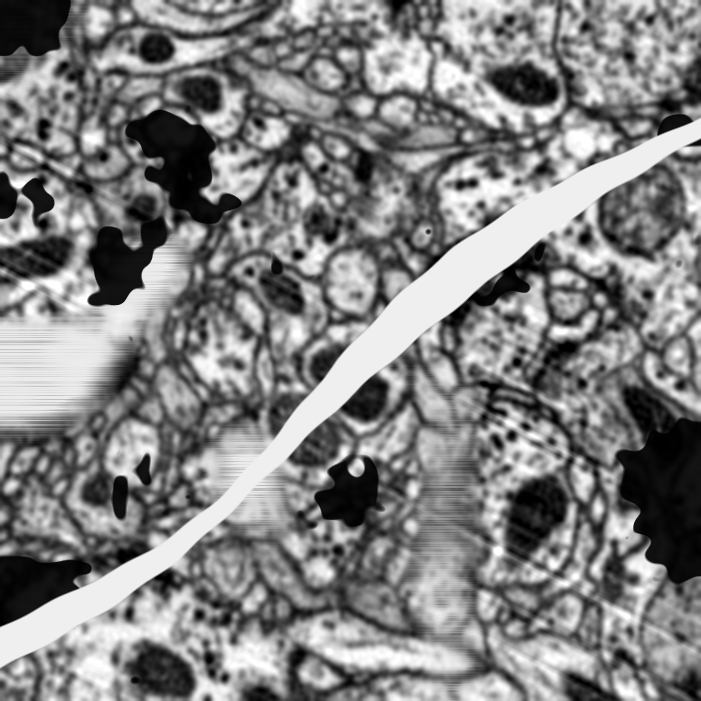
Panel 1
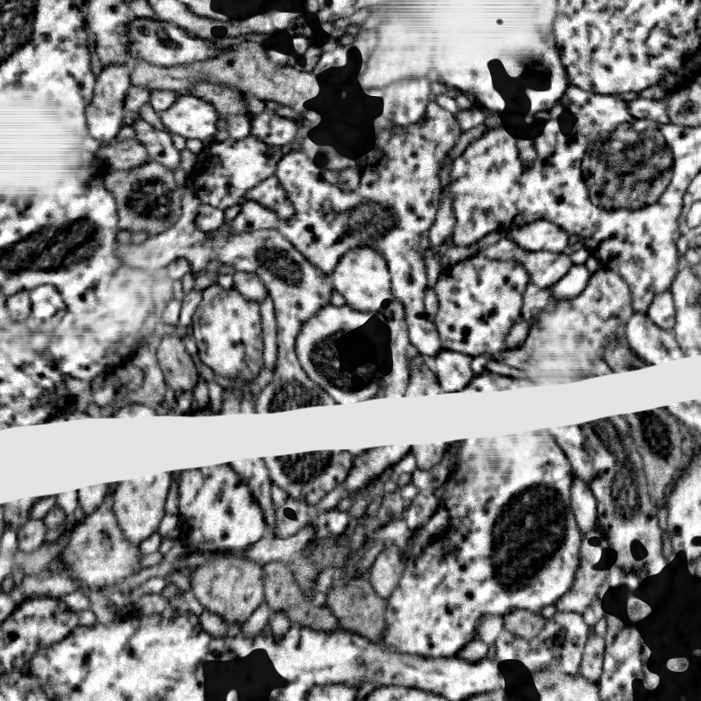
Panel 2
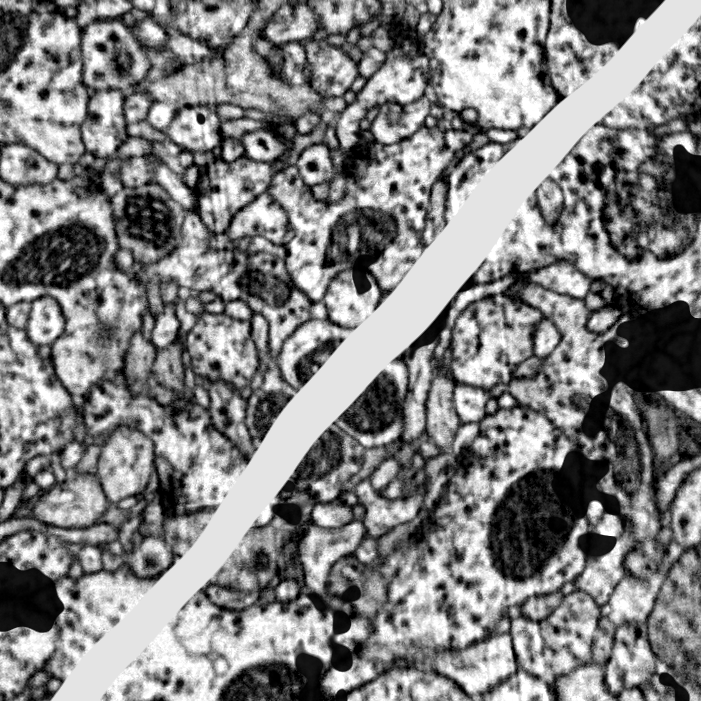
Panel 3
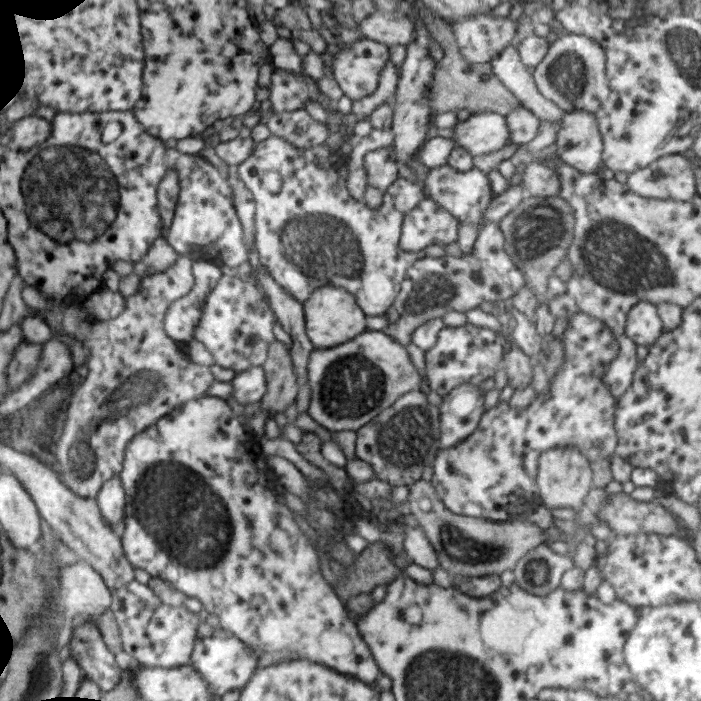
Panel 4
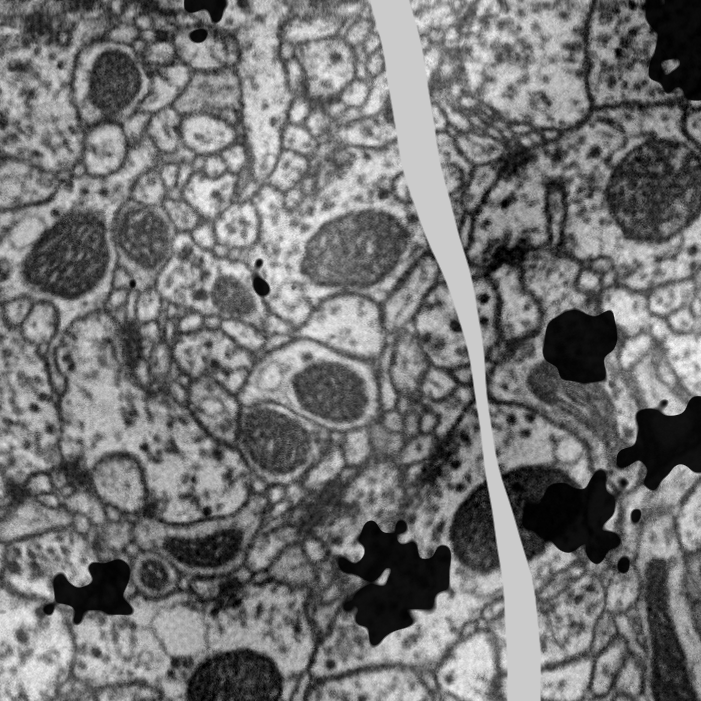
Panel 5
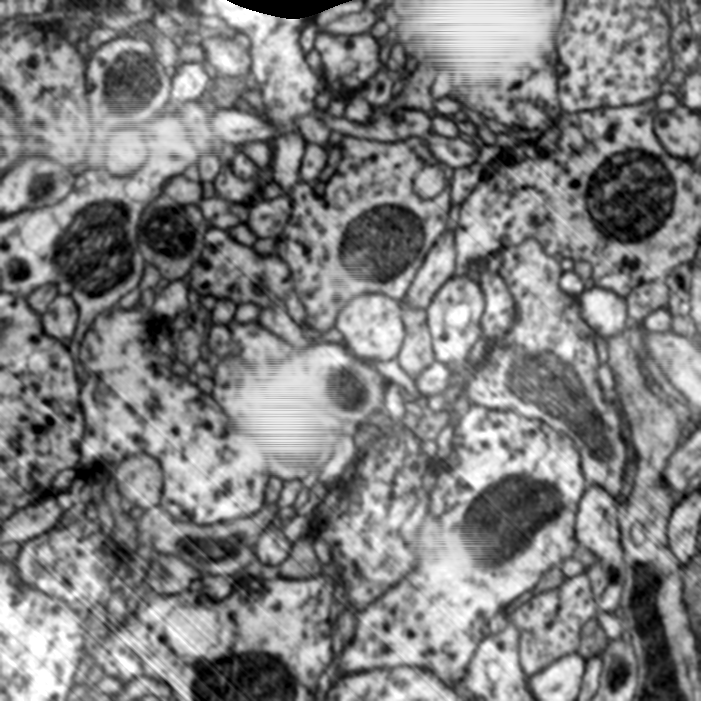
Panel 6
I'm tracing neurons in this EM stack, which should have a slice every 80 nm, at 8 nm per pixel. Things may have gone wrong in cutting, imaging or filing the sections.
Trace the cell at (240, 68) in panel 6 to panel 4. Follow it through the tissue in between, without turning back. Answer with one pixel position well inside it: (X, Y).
(481, 38)

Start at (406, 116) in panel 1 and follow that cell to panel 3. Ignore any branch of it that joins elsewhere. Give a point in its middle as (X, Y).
(395, 123)

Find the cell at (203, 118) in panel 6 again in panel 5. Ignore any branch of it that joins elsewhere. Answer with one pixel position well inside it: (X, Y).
(163, 128)

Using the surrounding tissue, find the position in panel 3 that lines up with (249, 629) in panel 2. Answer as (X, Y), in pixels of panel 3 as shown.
(256, 603)

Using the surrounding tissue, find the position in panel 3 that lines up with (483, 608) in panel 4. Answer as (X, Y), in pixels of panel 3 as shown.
(229, 618)

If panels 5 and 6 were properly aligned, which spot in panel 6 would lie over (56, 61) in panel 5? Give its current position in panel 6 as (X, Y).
(74, 58)

